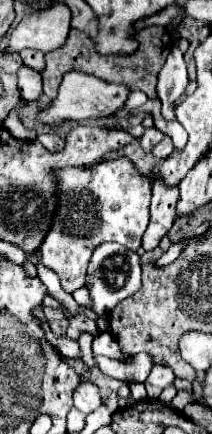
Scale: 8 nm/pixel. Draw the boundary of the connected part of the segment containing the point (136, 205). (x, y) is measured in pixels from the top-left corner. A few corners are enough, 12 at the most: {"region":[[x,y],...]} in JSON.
{"region":[[128,159],[66,167],[40,247],[66,293],[96,245],[140,247],[152,185]]}

